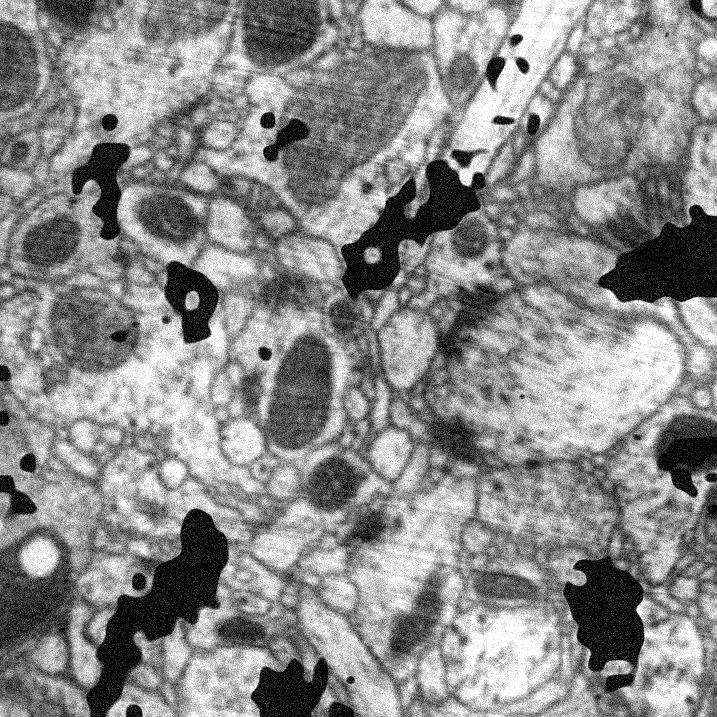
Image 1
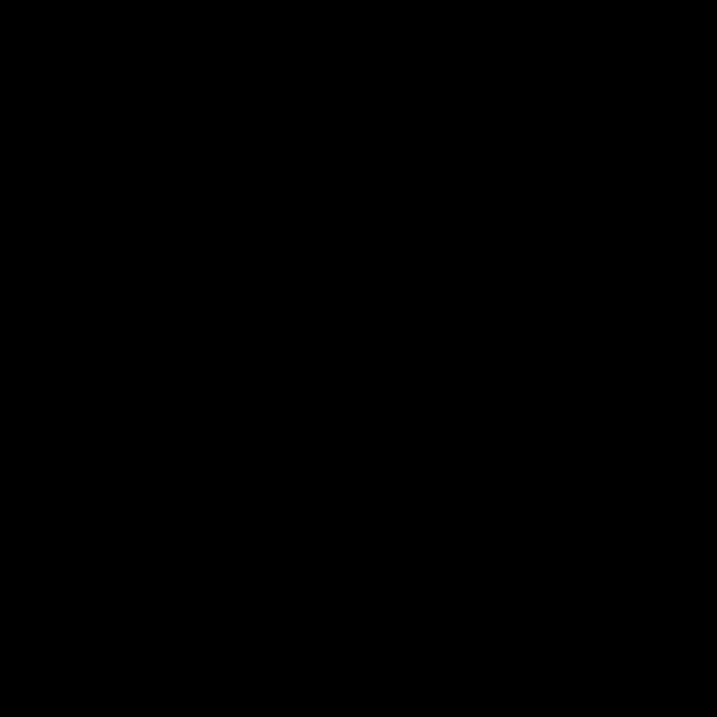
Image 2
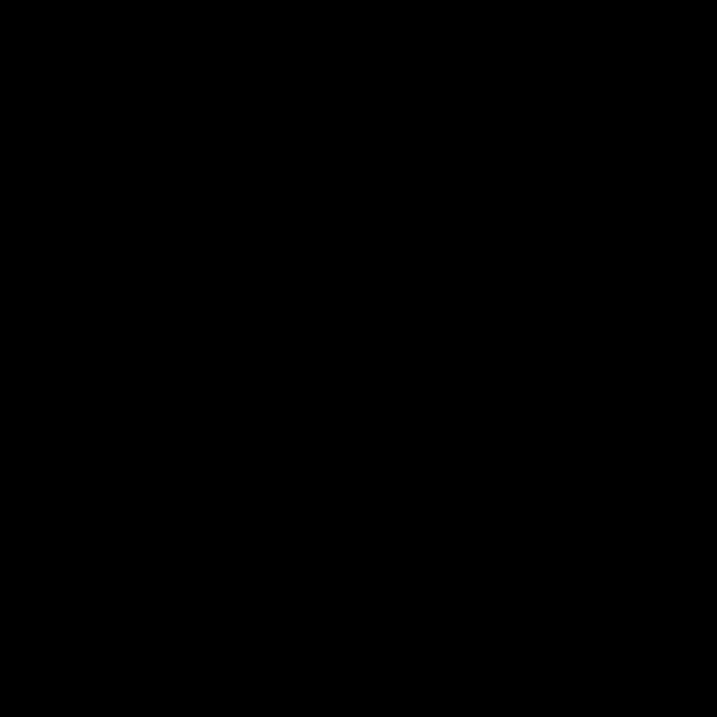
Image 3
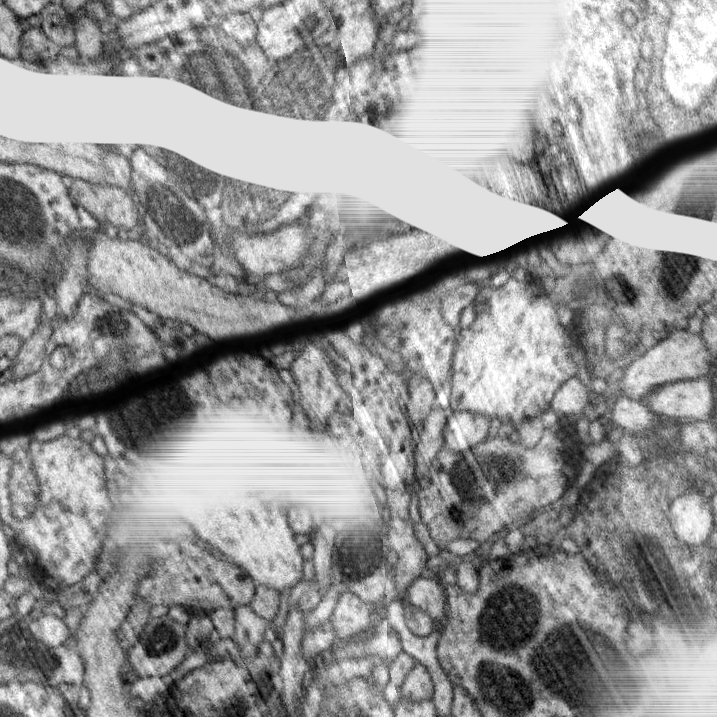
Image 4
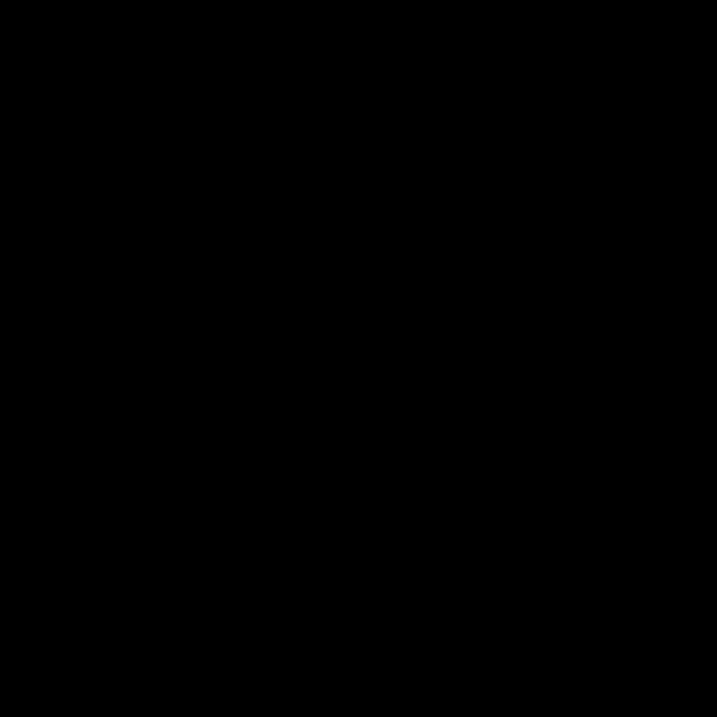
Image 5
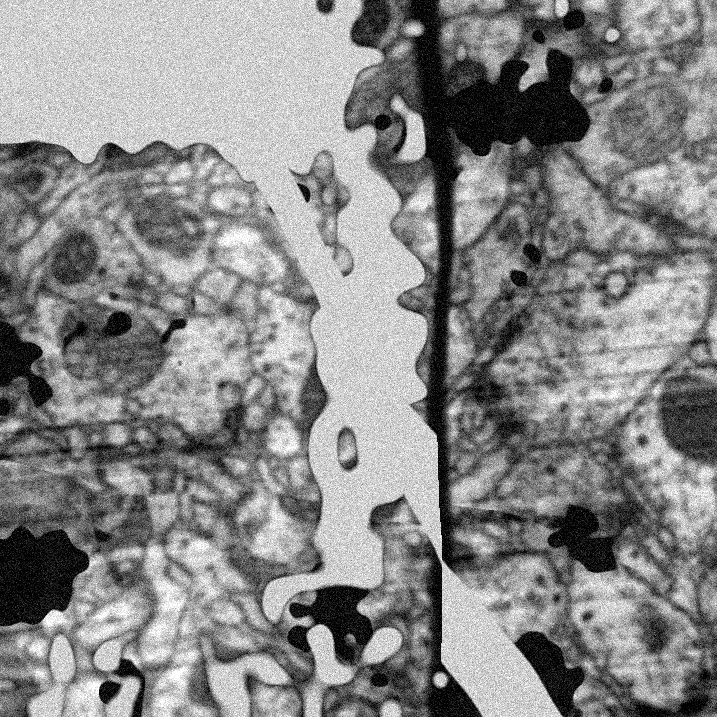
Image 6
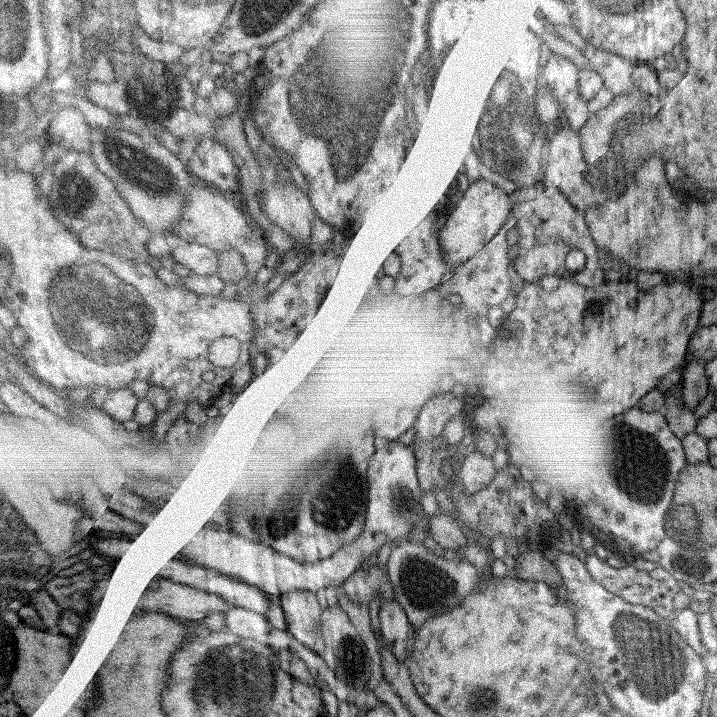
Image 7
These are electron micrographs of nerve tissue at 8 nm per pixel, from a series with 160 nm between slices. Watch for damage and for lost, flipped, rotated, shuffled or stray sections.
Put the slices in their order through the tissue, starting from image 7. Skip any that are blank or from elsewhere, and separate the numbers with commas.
7, 6, 1, 4

